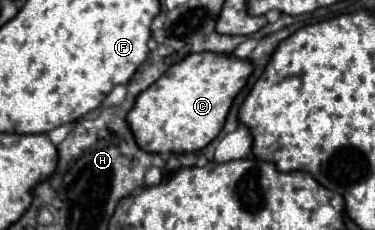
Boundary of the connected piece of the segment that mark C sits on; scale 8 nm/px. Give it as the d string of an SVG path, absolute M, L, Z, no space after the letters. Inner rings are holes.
M213 51L187 55L143 91L131 115L127 115L131 131L135 131L135 139L139 139L139 147L151 153L201 151L221 133L233 99L245 87L251 73L253 63L235 55Z

